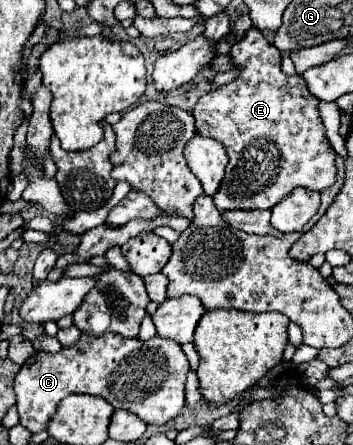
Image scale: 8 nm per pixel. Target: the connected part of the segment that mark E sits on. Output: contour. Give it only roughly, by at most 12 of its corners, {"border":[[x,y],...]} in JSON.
{"border":[[252,26],[196,130],[230,158],[222,212],[266,210],[336,178],[300,74]]}

